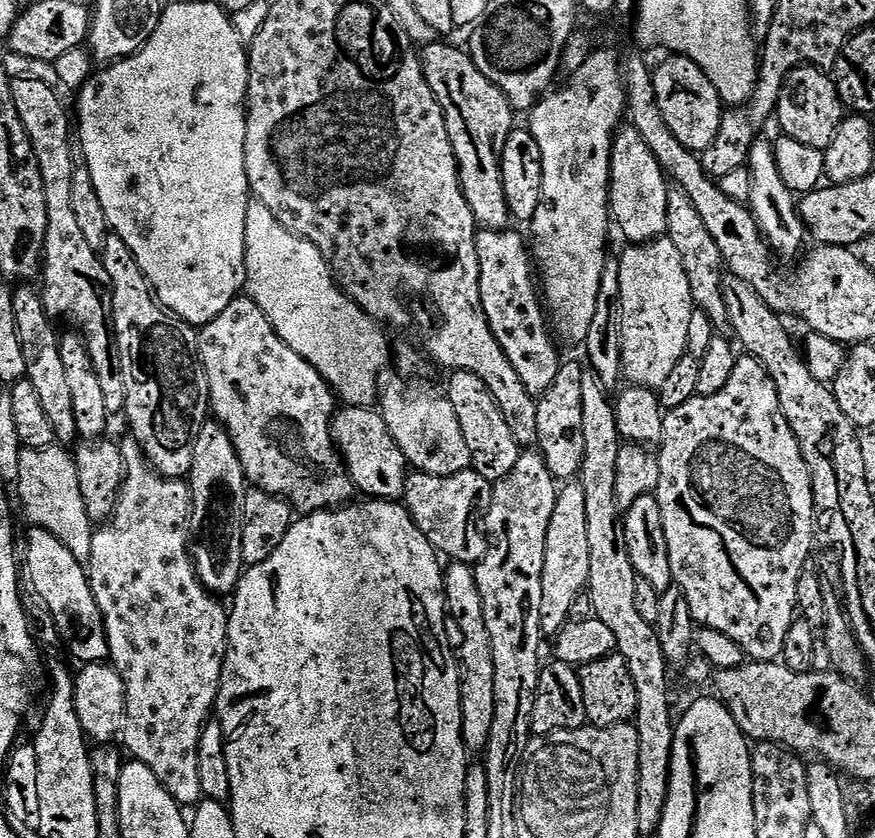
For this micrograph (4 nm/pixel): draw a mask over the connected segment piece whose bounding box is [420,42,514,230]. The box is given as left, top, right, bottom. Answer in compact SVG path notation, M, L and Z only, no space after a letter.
M440 43L423 45L420 65L424 68L424 77L430 90L434 90L438 106L442 106L446 130L454 146L464 197L477 225L484 228L507 229L510 217L506 206L506 194L502 190L500 152L504 149L506 138L514 127L514 109L508 103L503 90L491 84L486 74L482 74L478 66L474 66L472 57L463 47L455 48L452 44Z

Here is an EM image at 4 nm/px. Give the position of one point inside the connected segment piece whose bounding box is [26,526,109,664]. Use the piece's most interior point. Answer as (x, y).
(60, 579)

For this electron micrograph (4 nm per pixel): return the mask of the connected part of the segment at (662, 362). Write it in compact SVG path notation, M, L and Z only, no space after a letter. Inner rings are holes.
M667 238L625 247L620 262L620 329L622 373L629 385L659 390L662 382L686 355L686 333L694 310L682 257Z

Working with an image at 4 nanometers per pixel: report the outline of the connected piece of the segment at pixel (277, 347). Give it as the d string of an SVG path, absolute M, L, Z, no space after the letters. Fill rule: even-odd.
M232 300L218 318L199 329L198 360L202 365L203 383L204 380L208 383L206 400L211 415L230 434L234 450L242 462L245 481L253 489L280 496L300 514L339 508L353 499L354 485L348 467L344 465L344 457L336 447L332 430L338 397L302 354L296 354L286 342L282 342L282 338L278 338L274 326L270 326L255 300Z

